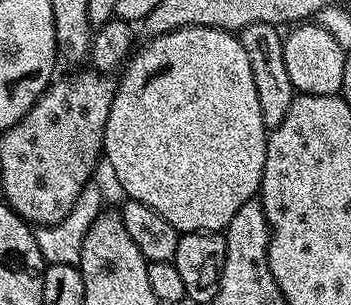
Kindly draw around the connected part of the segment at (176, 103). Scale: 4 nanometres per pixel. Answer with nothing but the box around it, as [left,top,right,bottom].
[102,26,268,233]

